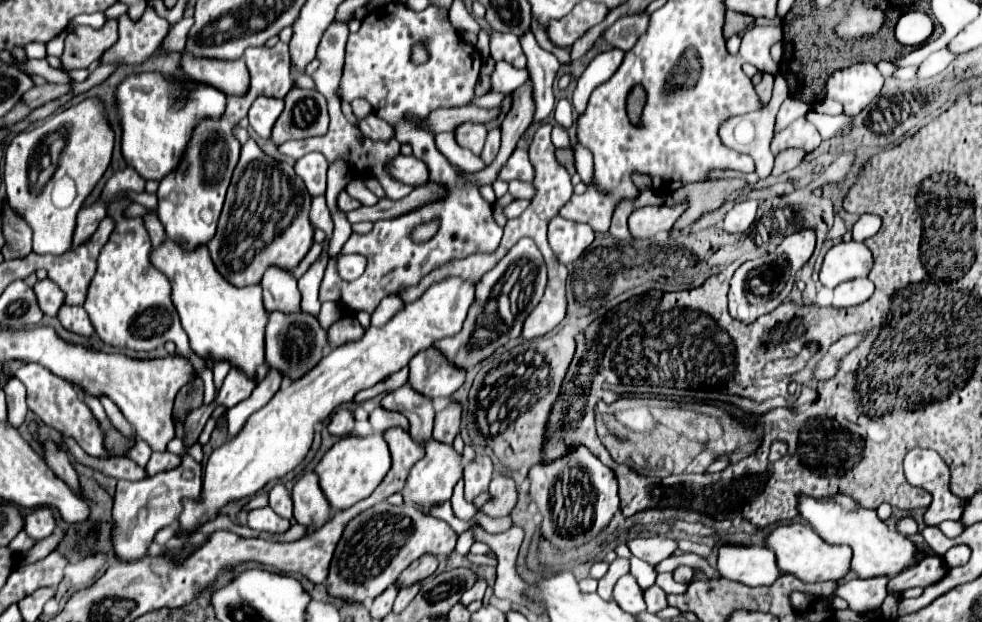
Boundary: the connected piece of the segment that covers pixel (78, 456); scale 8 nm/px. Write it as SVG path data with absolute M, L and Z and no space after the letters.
M64 437L64 445L68 447L68 451L74 455L76 463L90 467L94 471L100 471L104 477L110 479L128 479L128 481L140 481L146 479L148 473L144 467L136 465L134 461L126 459L126 457L114 457L114 459L98 459L98 457L90 457L86 451L80 449L80 445L72 439L72 437Z

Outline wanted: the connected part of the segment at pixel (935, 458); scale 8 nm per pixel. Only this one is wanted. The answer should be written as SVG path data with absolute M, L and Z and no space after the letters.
M914 448L905 456L903 466L907 481L912 486L928 489L928 493L934 497L924 515L924 521L926 525L936 525L936 489L948 489L948 465L940 459L938 453L930 449Z

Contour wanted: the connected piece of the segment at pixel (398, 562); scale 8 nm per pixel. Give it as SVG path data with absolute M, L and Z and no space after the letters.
M378 503L346 525L332 557L328 591L334 597L360 603L374 599L424 553L434 553L440 559L450 555L456 545L456 537L458 535L450 525L446 525L446 521L432 515L422 515L418 509L414 509L414 505L394 507L390 503Z

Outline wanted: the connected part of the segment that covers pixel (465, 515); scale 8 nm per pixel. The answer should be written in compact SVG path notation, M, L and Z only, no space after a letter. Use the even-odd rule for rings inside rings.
M462 479L454 487L454 495L452 495L450 503L452 503L454 515L458 515L462 521L472 521L472 517L478 513L476 505L472 505L472 503L468 503L464 499L464 483L462 483Z

